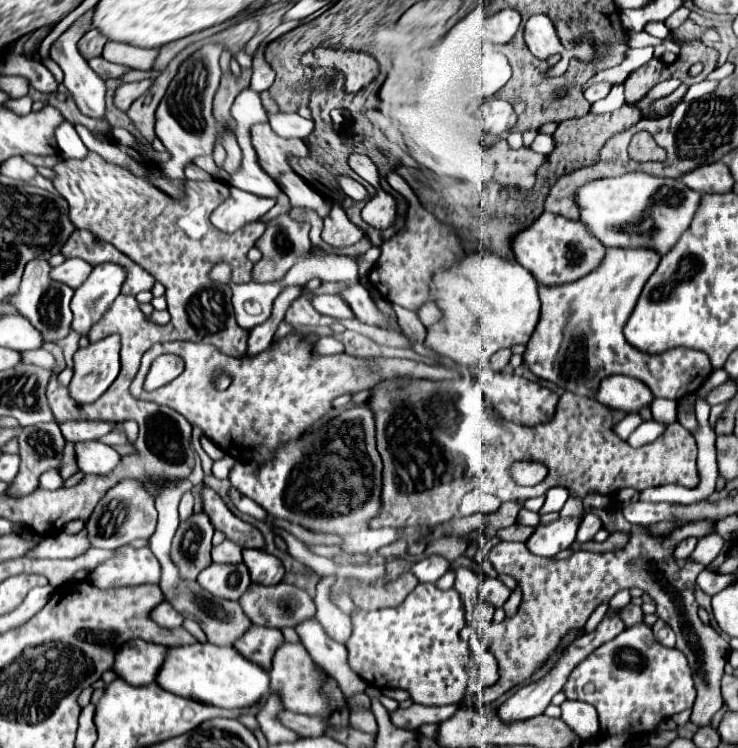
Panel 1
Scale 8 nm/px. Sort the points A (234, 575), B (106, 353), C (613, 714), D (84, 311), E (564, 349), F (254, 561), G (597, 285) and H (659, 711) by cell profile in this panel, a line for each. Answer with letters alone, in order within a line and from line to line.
A
B
C H
D
E G
F

